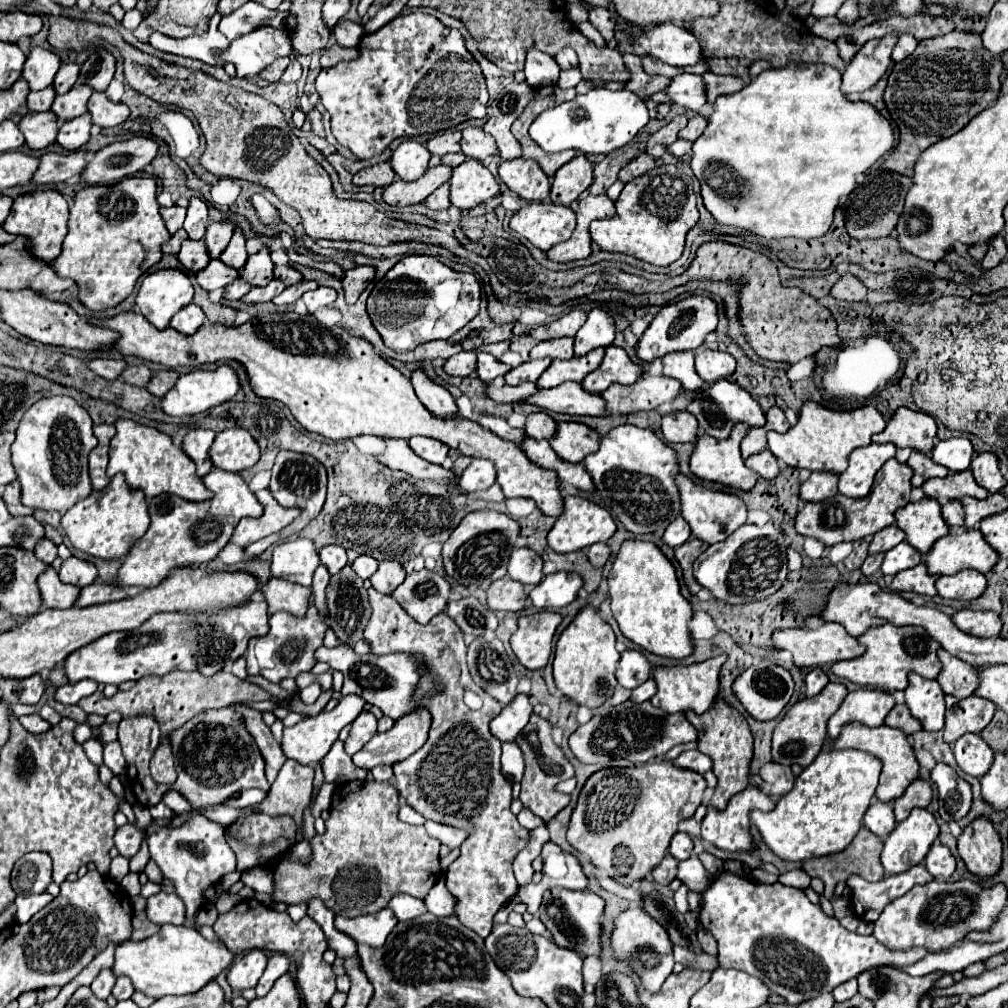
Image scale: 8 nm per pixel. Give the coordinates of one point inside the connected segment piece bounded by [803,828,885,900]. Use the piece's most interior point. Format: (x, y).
(861, 857)

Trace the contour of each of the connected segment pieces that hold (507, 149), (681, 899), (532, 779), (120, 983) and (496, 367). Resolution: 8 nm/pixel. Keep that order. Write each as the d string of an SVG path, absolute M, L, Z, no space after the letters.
M511 82L499 92L499 96L491 104L493 112L485 122L483 130L497 140L501 160L513 160L521 156L521 146L517 146L517 138L513 138L511 124L533 100L533 94L535 88L529 86L527 82Z
M681 884L677 890L675 890L673 895L673 900L675 902L675 908L678 912L685 914L689 911L689 905L687 900L688 888L685 884Z
M531 714L529 724L523 728L523 732L515 738L519 748L525 756L525 774L521 780L521 794L519 800L525 808L533 810L533 814L541 816L545 822L549 822L559 810L563 810L569 804L569 794L555 794L555 784L561 780L567 780L573 776L573 766L563 756L561 748L551 738L551 724L543 720L537 714Z
M117 978L117 984L115 984L115 988L113 988L113 996L117 998L117 1000L127 1000L127 998L131 998L133 996L133 986L131 986L131 982L129 982L129 978Z
M479 352L477 372L479 372L479 378L481 378L483 382L491 382L491 380L497 378L497 376L505 376L509 370L511 370L509 364L499 362L499 360L493 358L489 352Z

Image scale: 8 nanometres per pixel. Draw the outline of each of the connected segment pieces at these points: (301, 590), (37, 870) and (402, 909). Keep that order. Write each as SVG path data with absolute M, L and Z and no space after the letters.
M271 578L265 586L261 586L261 592L269 604L269 614L285 610L297 618L303 618L309 610L311 588L307 586L297 586L295 582L283 578Z
M27 852L15 862L11 872L11 888L19 896L43 894L51 884L51 858L45 852Z
M407 894L393 896L389 902L389 908L395 912L395 916L399 920L413 920L413 918L425 914L425 902L413 898L413 896L407 896Z

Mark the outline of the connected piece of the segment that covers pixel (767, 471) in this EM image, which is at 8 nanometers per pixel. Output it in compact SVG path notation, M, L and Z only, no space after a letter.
M761 450L761 454L751 454L749 458L745 458L745 466L749 466L751 470L755 470L759 476L763 478L775 478L779 474L779 464L777 458L773 458L773 454L769 454L769 450Z

